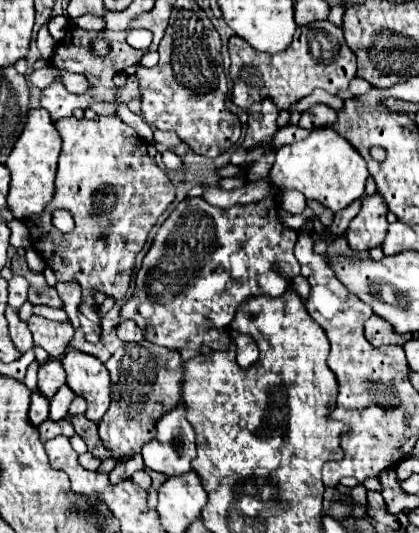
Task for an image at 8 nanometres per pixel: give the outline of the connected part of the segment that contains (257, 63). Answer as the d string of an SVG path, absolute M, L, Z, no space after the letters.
M330 20L300 26L288 50L280 54L260 54L238 36L230 38L228 52L232 60L230 78L234 82L232 100L244 110L266 96L270 96L280 110L288 110L292 102L308 96L314 88L324 88L330 94L338 94L340 90L346 90L348 82L356 76L356 56L344 42L342 28Z

